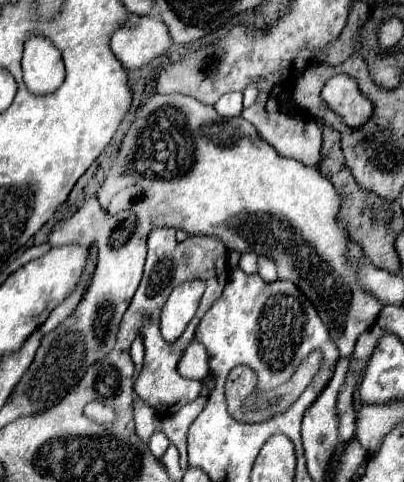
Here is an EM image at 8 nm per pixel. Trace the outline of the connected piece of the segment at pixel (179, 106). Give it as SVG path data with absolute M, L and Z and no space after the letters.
M179 93L151 95L137 109L135 121L129 125L107 177L121 177L119 185L139 187L141 197L135 201L133 209L127 209L127 217L109 217L97 233L95 243L99 247L99 261L91 285L75 311L55 331L43 337L31 367L17 383L17 417L33 415L53 405L85 375L91 363L103 359L113 349L121 317L129 307L143 275L147 235L155 227L173 227L183 229L189 235L219 237L227 249L239 253L255 251L257 255L275 259L279 267L279 279L293 281L307 295L321 321L327 325L331 341L337 345L341 357L351 357L357 337L377 321L383 305L359 289L355 269L347 265L345 259L347 235L335 223L335 215L339 211L339 195L335 187L315 167L305 167L295 159L281 157L243 117L221 117L213 107Z

